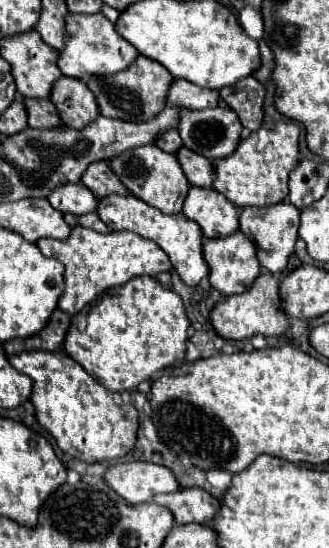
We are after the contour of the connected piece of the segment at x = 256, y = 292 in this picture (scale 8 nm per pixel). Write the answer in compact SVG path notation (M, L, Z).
M260 271L256 277L256 283L248 287L242 295L230 295L222 297L214 309L210 311L210 321L214 331L222 339L250 339L254 335L264 335L264 337L280 337L288 329L288 319L280 311L280 295L278 295L278 281L268 273Z

